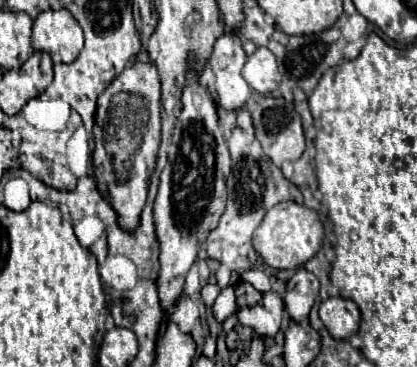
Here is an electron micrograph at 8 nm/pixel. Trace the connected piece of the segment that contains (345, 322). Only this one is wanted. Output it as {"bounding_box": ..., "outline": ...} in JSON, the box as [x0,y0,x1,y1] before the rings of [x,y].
{"bounding_box":[320,296,360,340],"outline":[[[336,296],[320,304],[320,320],[336,340],[348,340],[352,334],[358,332],[360,310],[352,300]]]}

